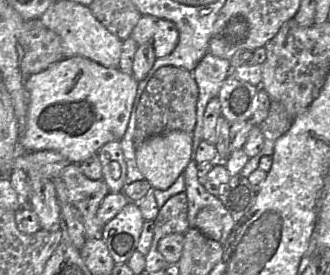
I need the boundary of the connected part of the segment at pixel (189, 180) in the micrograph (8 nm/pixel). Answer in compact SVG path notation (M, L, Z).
M192 159L184 170L186 186L185 193L188 200L187 217L189 226L194 227L196 216L202 208L213 208L221 217L223 230L222 237L219 242L224 244L234 231L235 222L219 197L210 194L201 183L200 179L198 178L197 164L197 161Z

